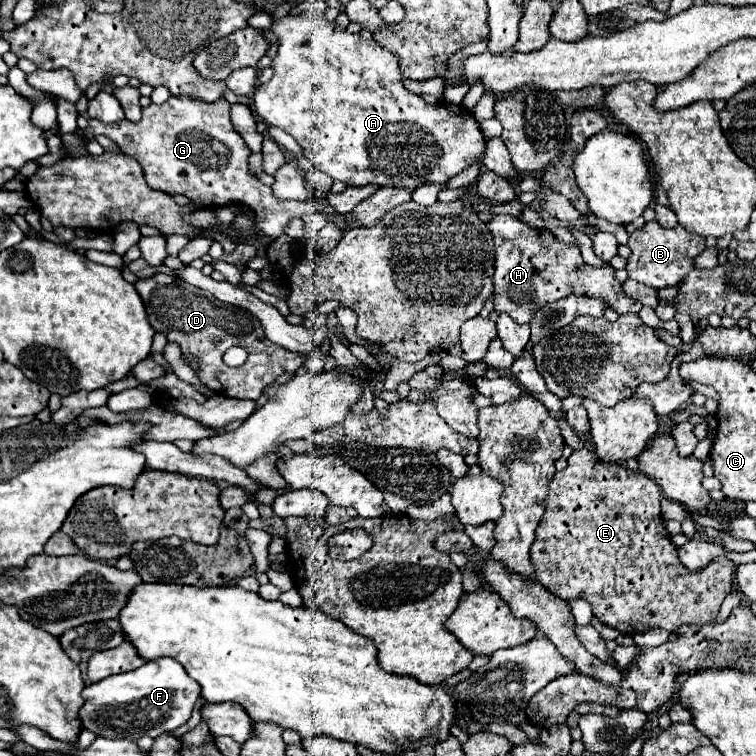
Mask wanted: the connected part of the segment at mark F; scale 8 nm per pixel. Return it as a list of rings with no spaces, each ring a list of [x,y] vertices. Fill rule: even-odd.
[[[163,656],[143,664],[137,670],[109,676],[97,684],[87,686],[83,690],[85,706],[81,708],[79,716],[83,728],[93,730],[97,736],[139,740],[145,734],[157,738],[161,732],[171,732],[183,726],[191,718],[199,696],[201,686],[187,676],[185,668],[177,660]]]

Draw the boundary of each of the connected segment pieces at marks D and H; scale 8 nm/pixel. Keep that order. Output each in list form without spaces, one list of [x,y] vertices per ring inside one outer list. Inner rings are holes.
[[[153,274],[135,282],[137,292],[141,294],[149,322],[155,332],[165,332],[169,342],[177,342],[185,354],[199,358],[199,378],[205,386],[215,390],[221,396],[257,400],[263,394],[263,388],[269,386],[283,372],[295,372],[305,364],[305,354],[289,352],[265,338],[265,332],[255,316],[249,316],[243,308],[219,302],[207,292],[181,282],[167,274]],[[231,346],[243,346],[247,350],[247,362],[239,368],[229,368],[223,362],[223,354]]]
[[[503,214],[495,216],[487,224],[489,224],[489,230],[493,232],[493,238],[495,238],[495,278],[493,278],[493,284],[495,284],[495,300],[493,300],[495,310],[497,312],[507,312],[517,324],[529,324],[533,320],[535,312],[541,306],[547,306],[547,304],[557,302],[561,298],[567,298],[571,294],[575,294],[575,296],[591,296],[591,298],[601,296],[619,314],[637,314],[641,310],[641,302],[629,298],[623,292],[623,284],[615,280],[615,268],[611,268],[611,266],[595,268],[595,266],[585,264],[577,246],[563,244],[549,230],[529,228],[519,218],[503,216]]]

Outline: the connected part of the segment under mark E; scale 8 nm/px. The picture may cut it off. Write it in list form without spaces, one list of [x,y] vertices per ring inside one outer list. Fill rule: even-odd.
[[[587,448],[573,450],[567,468],[555,472],[549,484],[545,516],[537,526],[537,538],[531,546],[537,582],[567,602],[575,598],[587,600],[603,624],[623,634],[639,634],[651,628],[673,632],[683,624],[709,624],[733,588],[735,564],[721,556],[697,572],[687,570],[665,530],[659,502],[661,490],[645,474],[631,472],[621,464],[605,464]]]

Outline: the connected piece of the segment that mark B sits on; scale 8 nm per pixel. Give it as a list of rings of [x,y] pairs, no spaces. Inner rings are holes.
[[[651,220],[643,228],[631,234],[627,246],[633,250],[633,254],[629,256],[629,264],[627,264],[629,278],[659,290],[659,288],[679,284],[691,272],[693,258],[705,250],[705,238],[699,234],[689,234],[681,226],[663,228],[657,220]]]

